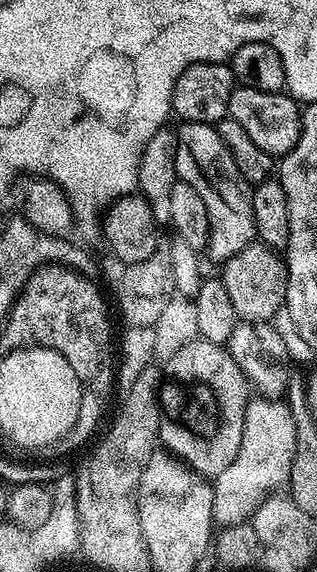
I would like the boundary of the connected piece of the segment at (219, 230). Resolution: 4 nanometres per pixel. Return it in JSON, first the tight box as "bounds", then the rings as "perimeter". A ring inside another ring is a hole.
{"bounds":[176,122,256,261],"perimeter":[[[181,122],[179,126],[176,131],[176,174],[179,182],[194,185],[198,197],[206,201],[206,213],[210,213],[206,255],[218,261],[228,260],[256,239],[252,187],[242,173],[238,173],[230,149],[226,149],[213,124]]]}

